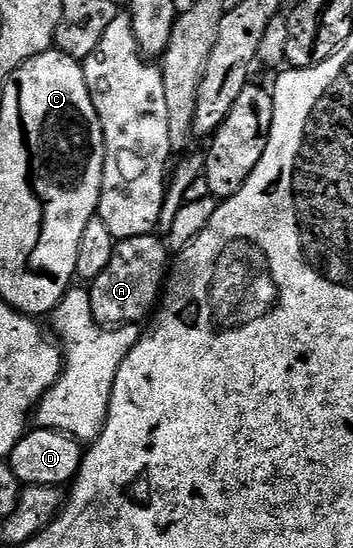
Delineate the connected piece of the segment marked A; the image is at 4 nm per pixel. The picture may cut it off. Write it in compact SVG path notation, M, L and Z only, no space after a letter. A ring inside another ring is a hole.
M156 234L114 242L111 262L88 284L95 321L106 327L141 325L154 314L171 267L171 254Z

